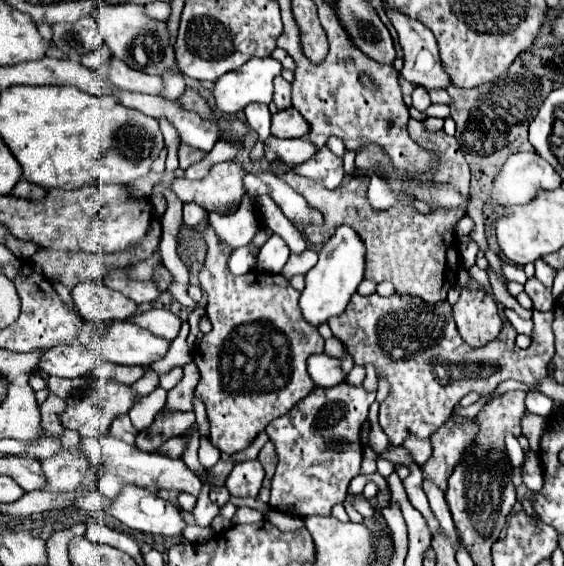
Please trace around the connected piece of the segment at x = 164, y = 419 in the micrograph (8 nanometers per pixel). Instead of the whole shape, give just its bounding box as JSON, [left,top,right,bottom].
[136,411,194,451]

